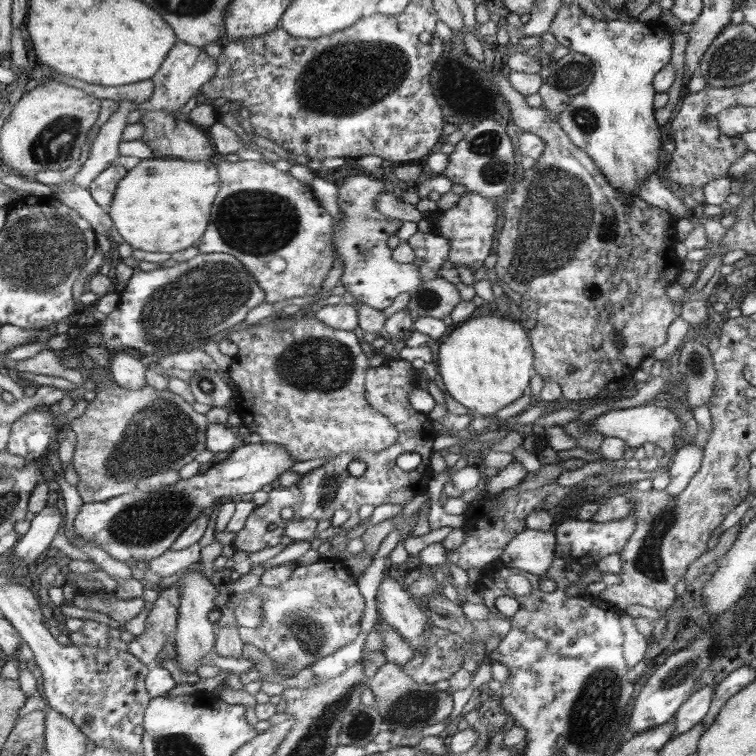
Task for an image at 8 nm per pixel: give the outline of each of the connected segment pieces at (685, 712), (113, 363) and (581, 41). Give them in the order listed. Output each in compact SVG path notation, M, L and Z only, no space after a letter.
M704 686L700 690L695 690L688 697L688 701L680 706L678 713L674 716L674 724L676 724L674 737L680 736L682 732L688 732L697 724L701 724L710 709L714 689L716 686Z
M126 350L109 352L109 356L110 363L107 369L121 387L130 390L146 387L145 369L147 367L138 358Z
M562 6L554 16L553 22L550 24L549 32L555 36L556 42L558 44L563 44L568 47L570 51L577 52L588 56L592 62L594 62L594 69L597 73L597 79L595 79L589 87L587 87L583 92L572 96L569 100L568 105L558 116L558 124L563 127L564 131L567 131L568 137L571 141L579 146L580 149L584 149L584 153L590 155L598 169L606 175L608 181L611 182L612 186L615 186L620 193L624 193L626 197L628 195L638 196L638 187L644 185L646 180L648 180L648 175L650 173L656 173L656 166L660 162L660 148L662 148L662 132L654 120L654 108L652 108L652 100L654 100L655 92L654 79L660 72L664 69L664 66L668 65L670 62L670 56L672 56L672 34L668 32L667 26L661 22L661 20L656 19L648 22L626 22L626 20L596 20L594 16L588 16L582 8L579 6Z

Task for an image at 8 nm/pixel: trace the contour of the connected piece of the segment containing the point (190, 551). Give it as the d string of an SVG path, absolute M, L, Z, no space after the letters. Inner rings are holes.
M196 543L184 550L168 549L159 558L148 561L148 569L162 578L170 577L199 561L201 561L201 547Z

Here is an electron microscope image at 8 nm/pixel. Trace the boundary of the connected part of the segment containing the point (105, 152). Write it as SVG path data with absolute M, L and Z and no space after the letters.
M128 100L116 101L118 102L117 110L100 127L92 142L87 160L72 180L76 185L88 189L92 180L110 167L110 163L121 155L119 144L122 140L122 133L128 124L127 116L130 111L136 109L137 105Z

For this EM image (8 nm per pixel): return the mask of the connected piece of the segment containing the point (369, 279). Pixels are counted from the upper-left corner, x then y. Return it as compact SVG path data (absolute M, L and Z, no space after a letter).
M363 173L348 176L338 187L338 205L344 213L342 221L337 218L336 234L332 234L332 245L343 262L343 275L339 280L345 289L360 302L376 310L387 309L402 293L412 293L420 284L420 270L412 263L400 264L390 258L386 234L382 222L376 222L376 197L385 193L386 182L380 174Z

